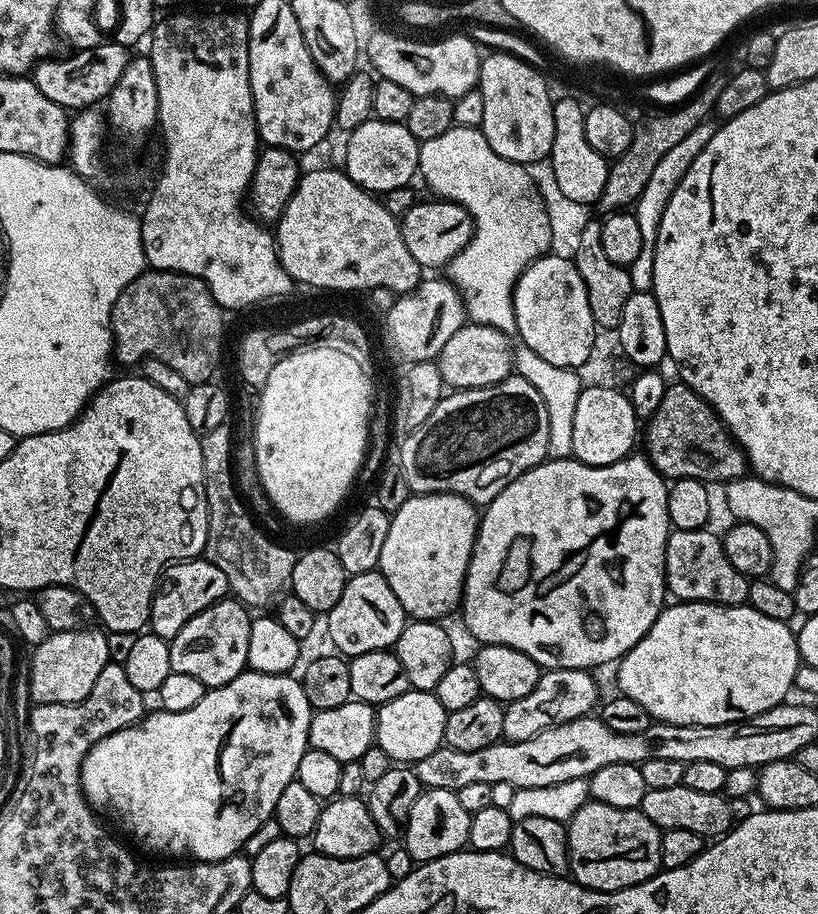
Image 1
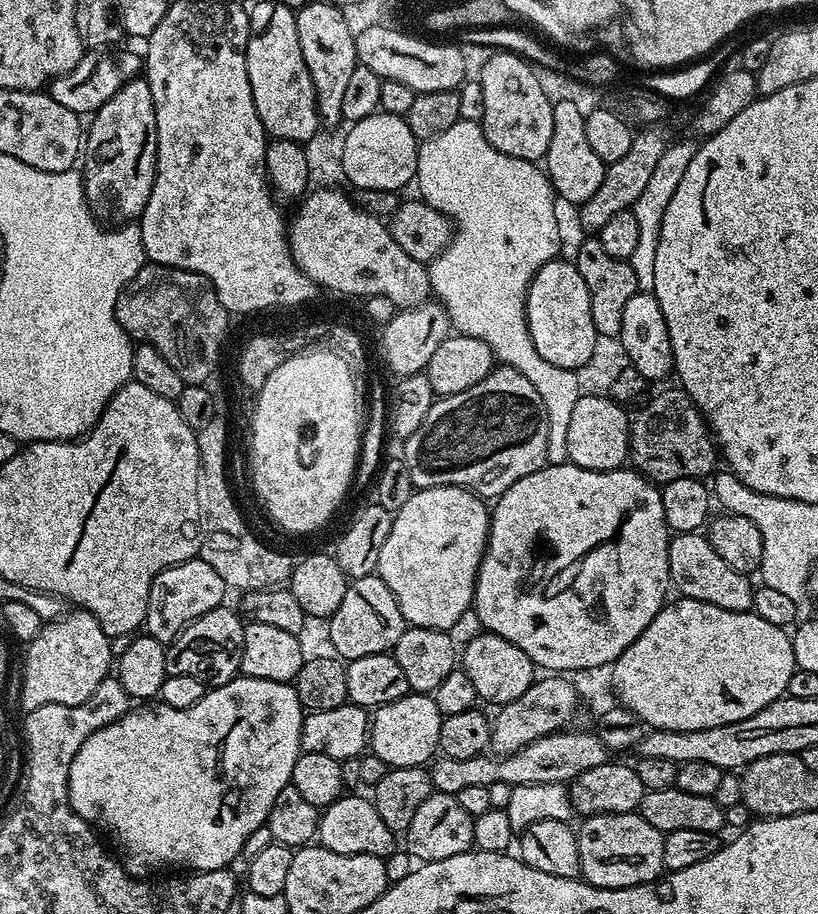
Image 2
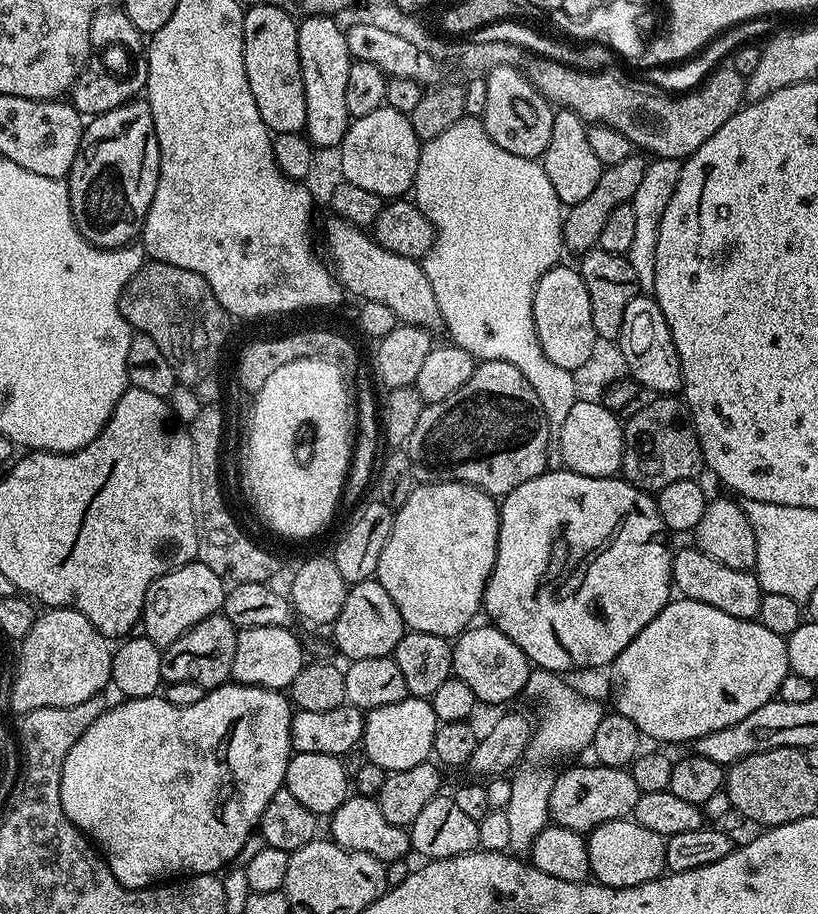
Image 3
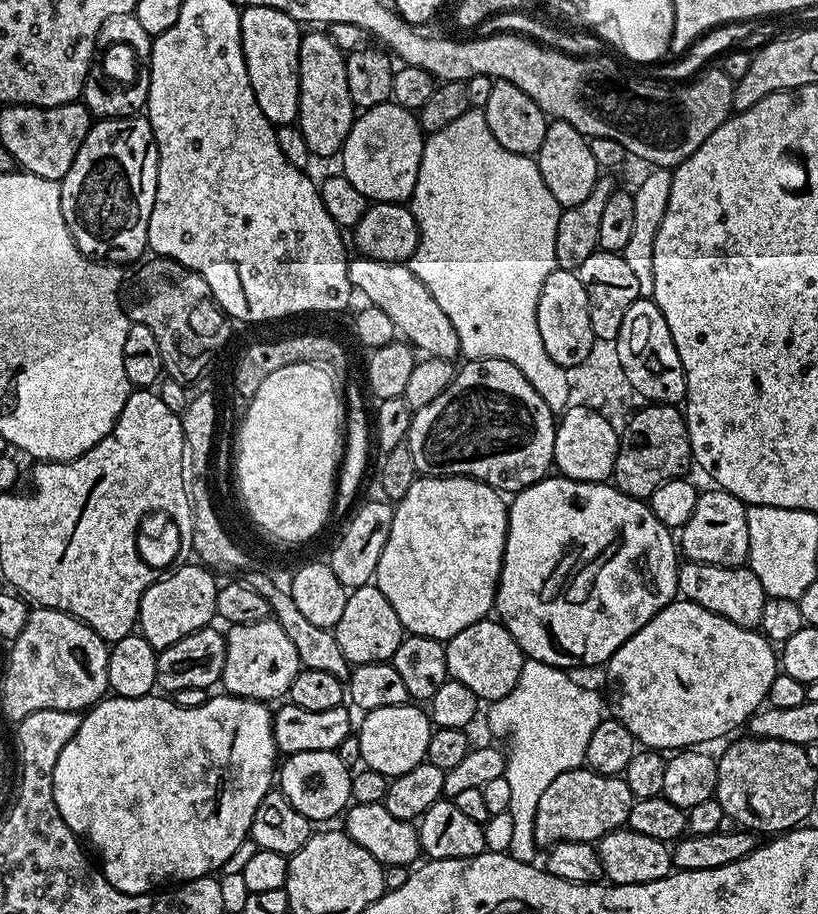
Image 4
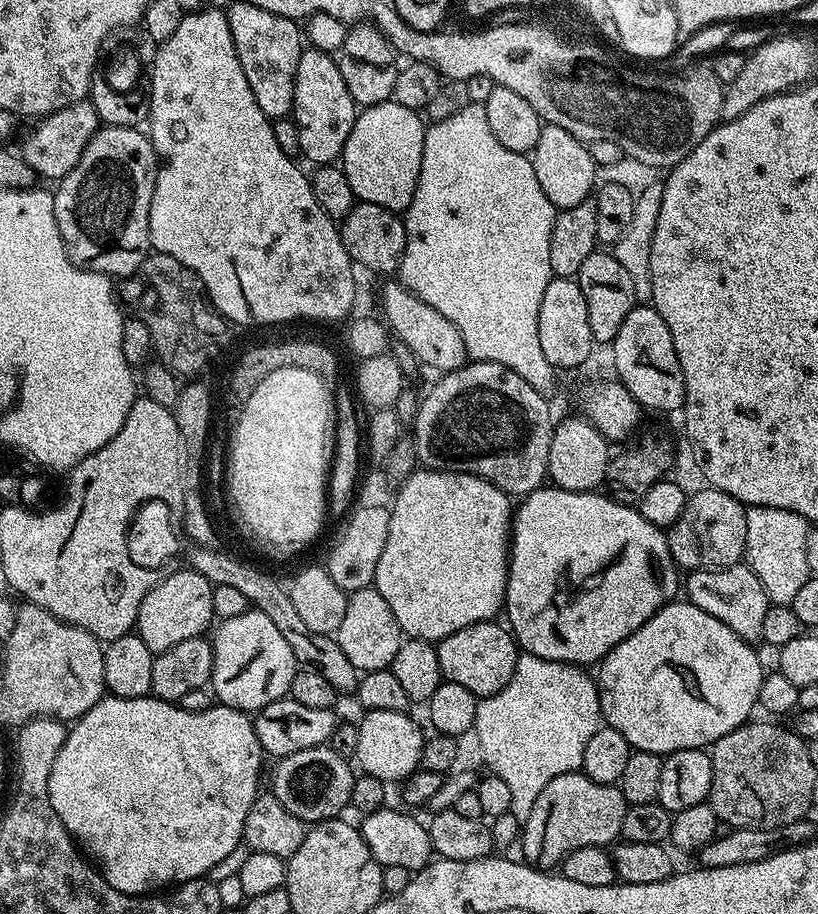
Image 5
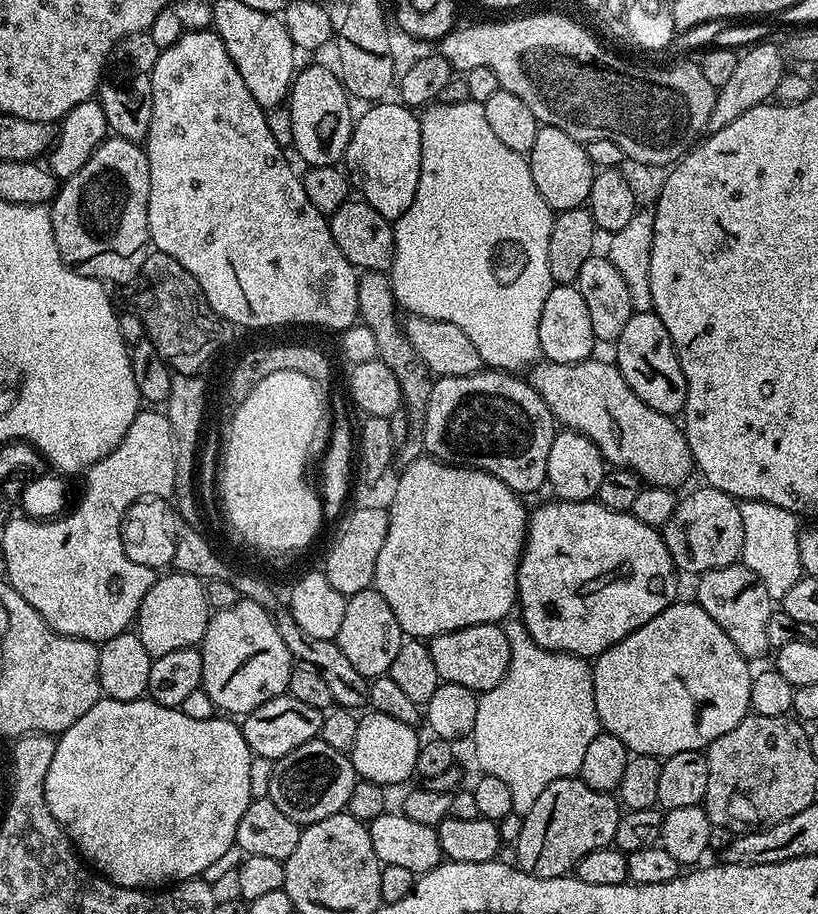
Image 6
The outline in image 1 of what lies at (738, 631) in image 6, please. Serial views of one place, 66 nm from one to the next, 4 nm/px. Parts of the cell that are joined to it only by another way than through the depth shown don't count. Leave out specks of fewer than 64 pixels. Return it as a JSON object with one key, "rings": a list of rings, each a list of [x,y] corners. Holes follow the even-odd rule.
{"rings":[[[707,527],[698,530],[672,530],[666,542],[666,566],[664,582],[669,593],[672,592],[677,601],[706,600],[710,604],[742,604],[748,599],[749,577],[742,575],[734,566],[730,566],[730,558],[726,558],[724,541],[719,535],[708,532]]]}

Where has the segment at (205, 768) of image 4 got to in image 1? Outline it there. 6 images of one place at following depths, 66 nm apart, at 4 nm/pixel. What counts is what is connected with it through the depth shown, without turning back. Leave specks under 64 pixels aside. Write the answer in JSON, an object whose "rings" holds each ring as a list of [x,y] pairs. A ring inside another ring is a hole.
{"rings":[[[245,670],[241,672],[238,678],[234,678],[230,682],[226,682],[226,686],[218,686],[217,688],[209,688],[205,691],[202,702],[196,703],[194,706],[190,706],[190,710],[178,710],[177,712],[166,712],[163,710],[155,710],[156,712],[149,711],[145,715],[143,720],[140,720],[136,724],[131,724],[129,728],[123,728],[118,730],[114,734],[110,734],[106,738],[102,738],[98,743],[94,745],[90,751],[86,754],[86,758],[82,762],[82,770],[80,771],[80,785],[84,791],[84,796],[88,800],[88,804],[97,813],[109,816],[112,820],[117,820],[130,835],[136,840],[144,840],[144,848],[148,852],[161,852],[164,856],[180,856],[176,858],[187,858],[192,862],[199,862],[205,864],[206,862],[218,862],[219,860],[225,860],[231,856],[237,855],[243,849],[244,843],[264,822],[273,819],[276,815],[276,807],[278,806],[278,797],[281,796],[282,790],[286,790],[286,786],[290,786],[290,782],[296,778],[296,771],[298,770],[298,762],[302,762],[302,754],[308,752],[308,735],[310,734],[310,722],[312,721],[312,713],[314,709],[310,706],[310,702],[306,698],[306,690],[303,683],[299,679],[295,680],[295,675],[285,674],[279,676],[278,674],[262,674],[261,672],[253,672],[251,670]]]}

